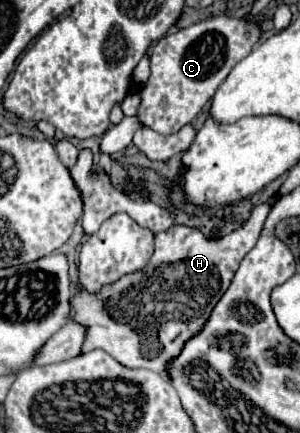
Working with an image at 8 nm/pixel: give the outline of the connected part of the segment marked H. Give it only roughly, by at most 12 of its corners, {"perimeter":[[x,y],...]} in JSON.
{"perimeter":[[173,225],[139,273],[79,287],[81,353],[167,379],[255,247],[243,227]]}

